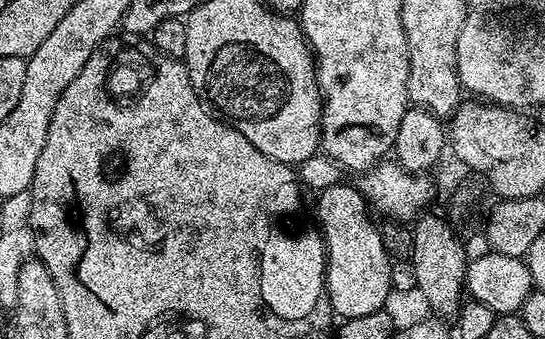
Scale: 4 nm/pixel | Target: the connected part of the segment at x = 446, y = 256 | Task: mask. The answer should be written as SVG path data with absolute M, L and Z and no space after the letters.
M433 213L426 217L421 215L416 218L415 224L417 226L411 229L411 264L417 280L416 292L421 293L422 299L434 309L432 312L438 318L456 318L463 304L467 268L467 256L465 257L465 249L461 246L462 238L444 216L436 217Z

